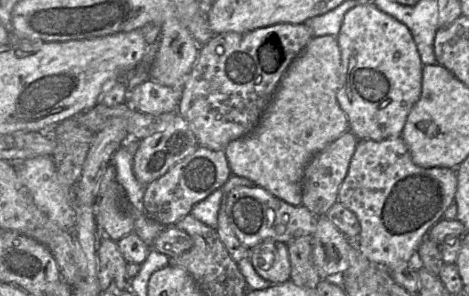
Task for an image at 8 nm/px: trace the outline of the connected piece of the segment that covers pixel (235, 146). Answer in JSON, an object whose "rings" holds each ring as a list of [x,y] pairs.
{"rings":[[[313,37],[288,66],[254,129],[226,146],[224,151],[231,175],[250,180],[288,204],[302,205],[303,176],[307,164],[350,129],[348,118],[337,100],[340,66],[341,50],[337,37]]]}

